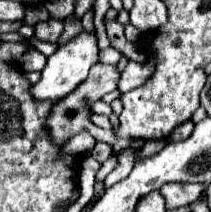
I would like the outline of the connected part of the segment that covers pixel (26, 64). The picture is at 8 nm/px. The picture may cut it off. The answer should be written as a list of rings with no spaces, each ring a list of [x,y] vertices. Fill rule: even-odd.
[[[36,49],[28,51],[20,60],[20,66],[23,71],[42,71],[46,65],[47,58]]]

